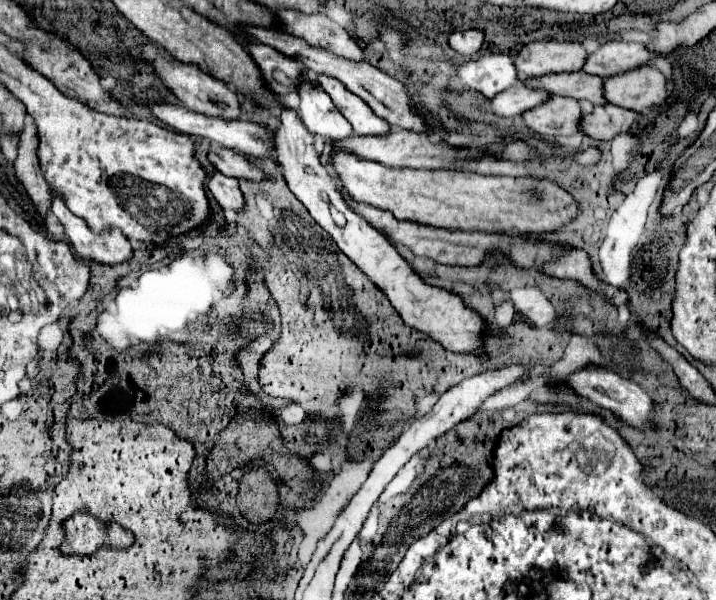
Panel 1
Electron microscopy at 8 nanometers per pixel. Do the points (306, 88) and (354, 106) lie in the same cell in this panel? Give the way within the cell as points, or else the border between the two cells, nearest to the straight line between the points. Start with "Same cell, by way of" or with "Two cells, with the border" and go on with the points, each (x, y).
Two cells, with the border (314, 75), (315, 82), (330, 96), (338, 111), (352, 126), (353, 132)

